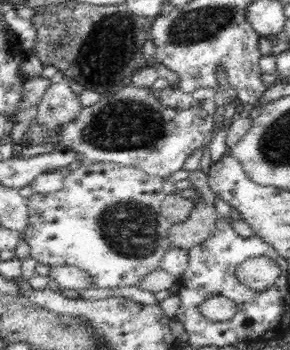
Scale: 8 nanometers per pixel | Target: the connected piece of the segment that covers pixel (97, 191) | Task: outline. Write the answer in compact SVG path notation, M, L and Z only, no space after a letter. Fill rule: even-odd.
M84 161L84 162L83 162L83 164L79 164L79 165L78 165L78 167L77 167L77 168L76 168L76 169L75 169L75 170L74 170L74 171L70 171L70 173L69 173L69 175L68 175L68 176L66 176L66 177L65 177L65 178L64 178L64 181L63 181L63 187L62 187L62 188L61 188L61 189L60 189L60 191L56 191L56 192L54 192L54 193L50 193L50 195L39 195L39 194L38 194L38 193L34 193L34 195L32 195L32 197L31 197L31 198L30 198L30 199L29 199L29 200L26 200L26 203L27 203L27 207L28 207L28 220L29 220L29 223L28 223L28 227L27 227L27 229L26 229L26 231L24 231L24 237L21 237L21 235L20 235L20 238L23 238L23 239L25 239L25 241L26 241L26 242L27 242L27 243L28 243L28 245L30 245L30 256L31 256L31 258L32 258L32 259L34 259L34 261L38 261L38 263L44 263L44 265L49 265L49 266L50 266L50 267L58 267L58 266L62 266L62 265L74 265L74 266L76 266L76 267L78 267L78 269L82 269L82 271L86 271L86 273L88 273L88 275L90 275L90 276L92 276L92 285L93 285L93 286L94 286L94 287L124 287L124 286L125 286L125 285L126 285L126 286L130 286L130 285L137 285L137 283L138 283L138 282L139 282L139 281L140 281L140 280L141 280L141 279L142 279L142 278L143 278L143 277L144 277L144 276L145 276L145 275L148 275L148 273L150 273L150 272L151 272L151 271L154 271L154 270L155 270L155 269L156 269L156 268L160 268L160 267L159 267L159 263L160 263L160 262L162 262L162 259L163 259L163 255L164 255L164 254L166 254L166 253L167 253L167 251L168 251L168 250L169 250L169 249L170 249L170 247L171 247L171 242L170 242L170 240L169 240L169 239L168 239L168 232L169 232L169 229L170 229L170 228L171 228L171 225L172 225L172 223L170 223L170 221L168 221L168 219L166 219L166 218L164 218L164 217L162 217L162 215L160 215L160 210L161 210L161 204L162 204L162 203L163 203L163 200L164 200L164 199L165 199L165 198L166 198L166 197L167 197L167 195L166 195L166 193L164 193L164 187L163 187L163 185L164 185L164 182L165 182L165 179L163 179L163 178L160 178L160 177L156 177L156 176L155 176L155 175L148 175L148 174L146 174L146 173L144 173L144 171L142 171L142 170L141 170L141 169L140 169L140 168L138 168L138 167L136 167L136 166L122 166L122 165L120 165L120 164L117 164L117 163L114 163L114 162L96 162L96 163L94 163L94 162L88 162L88 161Z

